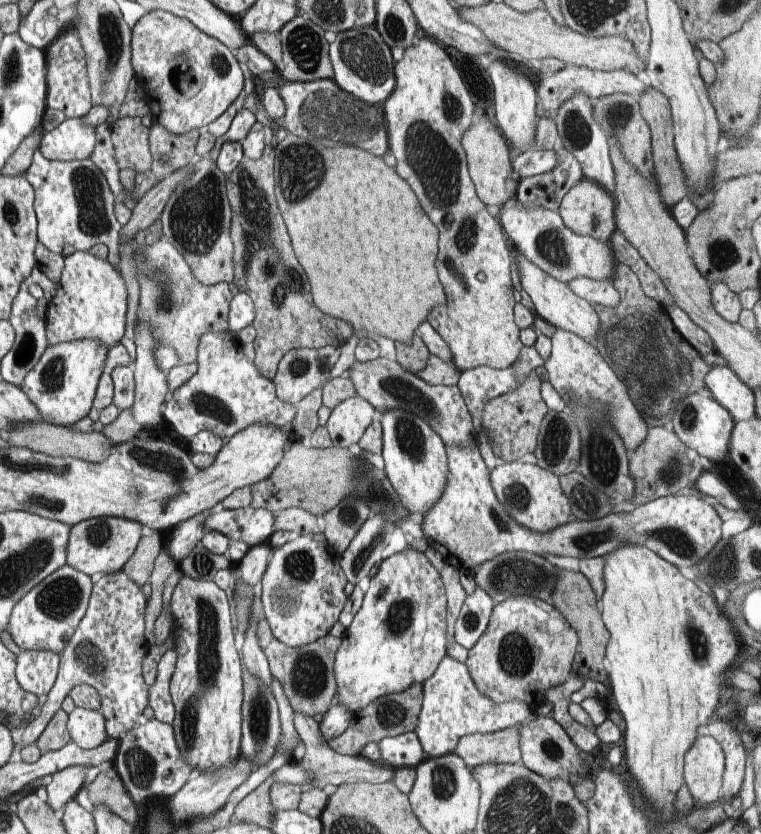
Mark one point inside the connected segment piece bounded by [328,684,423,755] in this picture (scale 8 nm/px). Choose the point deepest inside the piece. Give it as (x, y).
(393, 714)

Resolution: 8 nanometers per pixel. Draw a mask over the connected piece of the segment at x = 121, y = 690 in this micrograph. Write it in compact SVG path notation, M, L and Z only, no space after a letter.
M124 571L106 574L93 584L88 612L73 634L69 646L60 654L59 671L54 686L43 698L38 717L25 725L22 743L36 742L42 731L69 692L78 685L90 685L102 698L101 713L110 739L119 740L143 720L142 712L148 705L149 686L142 677L142 658L150 643L145 635L147 600L142 586L136 584Z

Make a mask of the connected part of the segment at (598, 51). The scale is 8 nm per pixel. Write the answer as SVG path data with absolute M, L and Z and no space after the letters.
M490 1L479 7L458 7L458 16L471 25L477 26L492 45L511 56L512 62L528 62L543 58L558 58L566 65L588 67L601 71L622 69L629 73L638 73L646 68L646 62L635 52L633 43L624 37L592 38L574 32L570 27L559 27L546 9L534 9L530 12L518 12L506 3Z

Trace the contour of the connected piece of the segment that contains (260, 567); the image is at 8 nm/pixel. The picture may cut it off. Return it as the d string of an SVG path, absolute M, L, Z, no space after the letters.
M269 542L249 547L246 556L237 564L241 580L248 586L259 587L273 550Z

